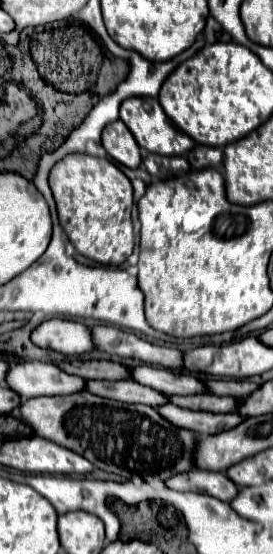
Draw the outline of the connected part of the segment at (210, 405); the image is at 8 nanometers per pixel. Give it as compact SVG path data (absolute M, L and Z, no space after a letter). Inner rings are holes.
M202 393L202 395L186 395L186 397L170 395L168 403L178 405L182 409L200 409L200 411L210 411L210 413L232 413L238 405L238 399Z

